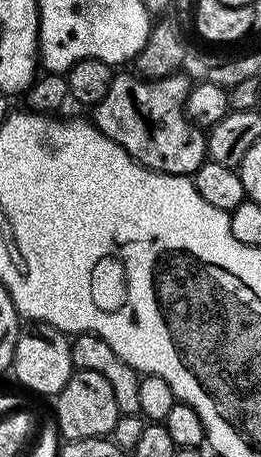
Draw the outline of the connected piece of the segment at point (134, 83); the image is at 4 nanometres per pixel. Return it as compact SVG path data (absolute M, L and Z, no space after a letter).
M178 71L169 77L155 77L146 79L132 72L118 72L111 83L111 91L103 95L103 99L92 110L92 124L103 135L107 135L116 145L122 145L129 156L144 169L151 169L155 173L170 173L176 177L189 177L207 160L209 143L206 130L194 125L185 113L187 95L191 88L191 81L184 77L184 72Z

